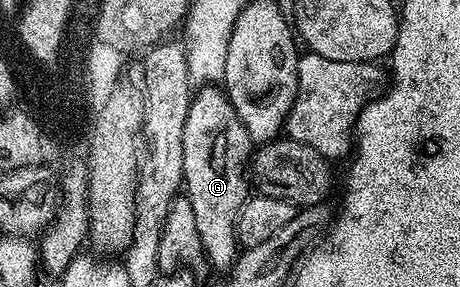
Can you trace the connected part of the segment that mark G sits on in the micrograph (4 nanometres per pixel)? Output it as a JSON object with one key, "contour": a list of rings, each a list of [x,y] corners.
{"contour":[[[201,86],[192,93],[186,121],[183,122],[182,144],[183,192],[191,202],[191,211],[195,213],[195,230],[199,230],[201,251],[208,263],[210,260],[215,267],[228,270],[233,267],[239,255],[237,216],[251,192],[251,184],[247,179],[247,165],[251,159],[251,141],[247,126],[243,126],[239,114],[235,114],[235,106],[231,106],[229,97],[220,87]]]}

